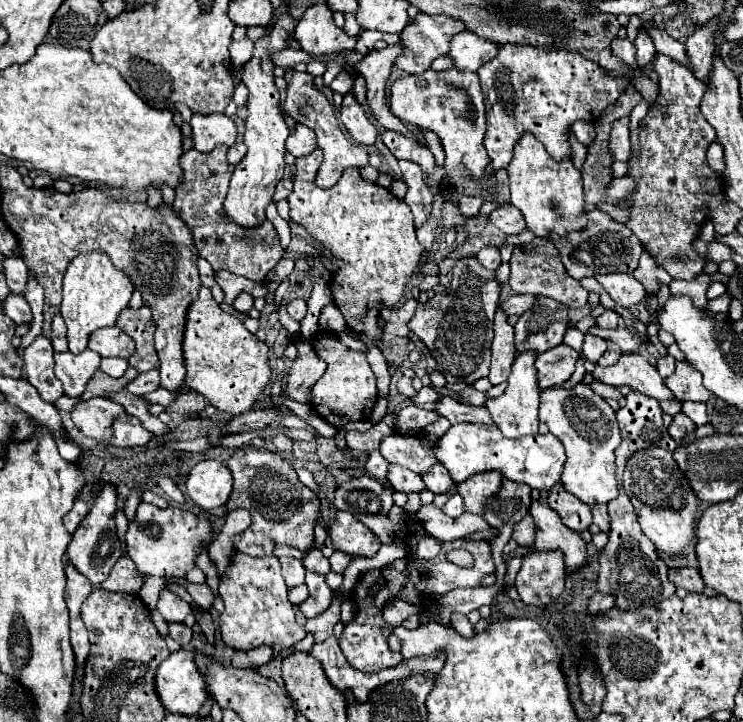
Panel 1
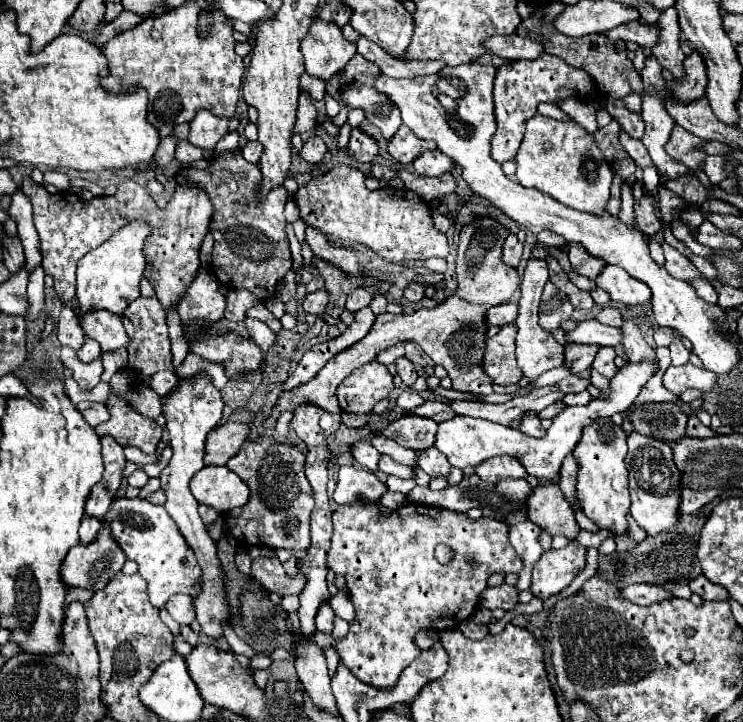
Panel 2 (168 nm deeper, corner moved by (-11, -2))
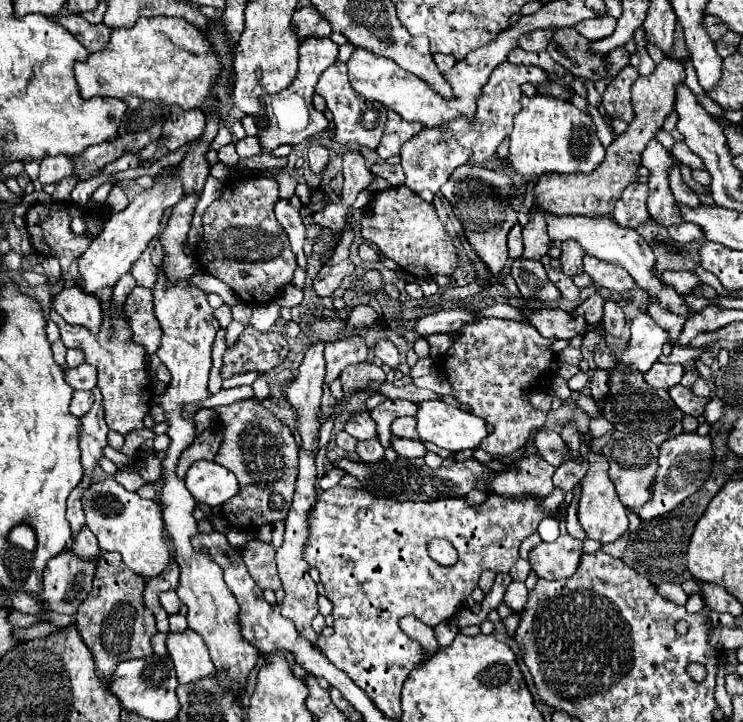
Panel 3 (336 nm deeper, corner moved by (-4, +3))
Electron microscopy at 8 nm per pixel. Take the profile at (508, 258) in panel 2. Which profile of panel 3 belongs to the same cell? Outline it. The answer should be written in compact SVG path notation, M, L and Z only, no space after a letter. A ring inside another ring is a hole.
M515 224L509 232L509 256L521 258L523 256L523 240L521 240L521 226Z

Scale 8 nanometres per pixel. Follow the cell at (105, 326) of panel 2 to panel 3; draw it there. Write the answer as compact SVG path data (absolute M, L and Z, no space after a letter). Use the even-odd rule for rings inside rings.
M71 286L63 288L51 302L51 308L61 314L69 324L79 324L89 328L91 332L97 332L101 328L101 304L97 298L87 296L81 292L81 288Z

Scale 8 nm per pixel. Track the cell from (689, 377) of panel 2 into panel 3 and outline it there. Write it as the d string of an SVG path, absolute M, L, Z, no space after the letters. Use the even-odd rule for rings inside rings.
M655 362L645 374L645 382L653 388L663 388L663 390L669 390L671 386L679 384L681 382L681 376L683 376L685 368L681 364L661 364L661 362Z

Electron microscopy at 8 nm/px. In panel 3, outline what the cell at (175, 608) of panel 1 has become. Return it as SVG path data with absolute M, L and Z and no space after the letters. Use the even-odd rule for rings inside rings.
M169 590L169 592L161 592L161 606L167 610L167 614L175 614L179 612L179 606L181 606L181 600L177 596L177 592Z

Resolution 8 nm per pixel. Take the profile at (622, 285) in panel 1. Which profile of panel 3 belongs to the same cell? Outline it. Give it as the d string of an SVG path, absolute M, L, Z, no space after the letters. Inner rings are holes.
M591 254L583 256L583 264L585 264L585 272L593 278L593 282L603 288L609 288L613 292L625 292L635 286L629 272L625 272L625 268L621 268L617 264L597 260Z

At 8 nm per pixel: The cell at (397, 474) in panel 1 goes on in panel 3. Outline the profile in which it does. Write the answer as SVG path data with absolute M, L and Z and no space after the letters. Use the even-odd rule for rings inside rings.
M377 438L371 440L359 440L355 446L355 452L359 454L359 458L363 462L373 462L373 460L381 460L385 456L385 448L379 444Z

